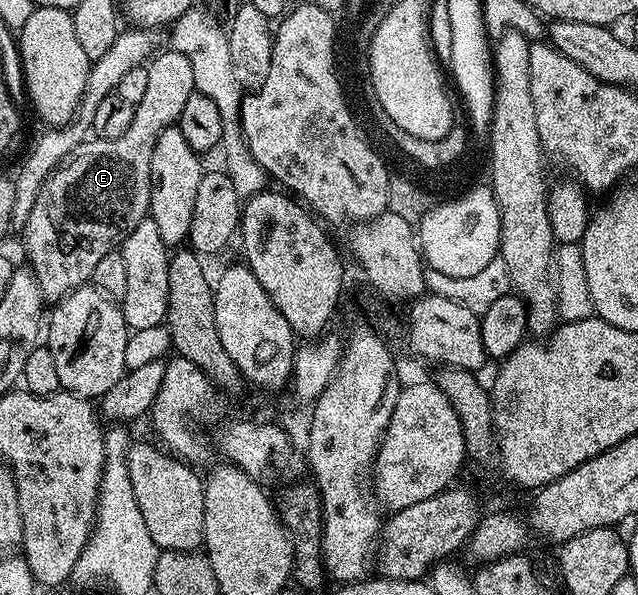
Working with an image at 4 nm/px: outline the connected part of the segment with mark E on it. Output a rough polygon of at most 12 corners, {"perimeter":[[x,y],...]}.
{"perimeter":[[162,50],[121,138],[87,138],[21,225],[43,297],[147,219],[156,138],[193,94]]}

